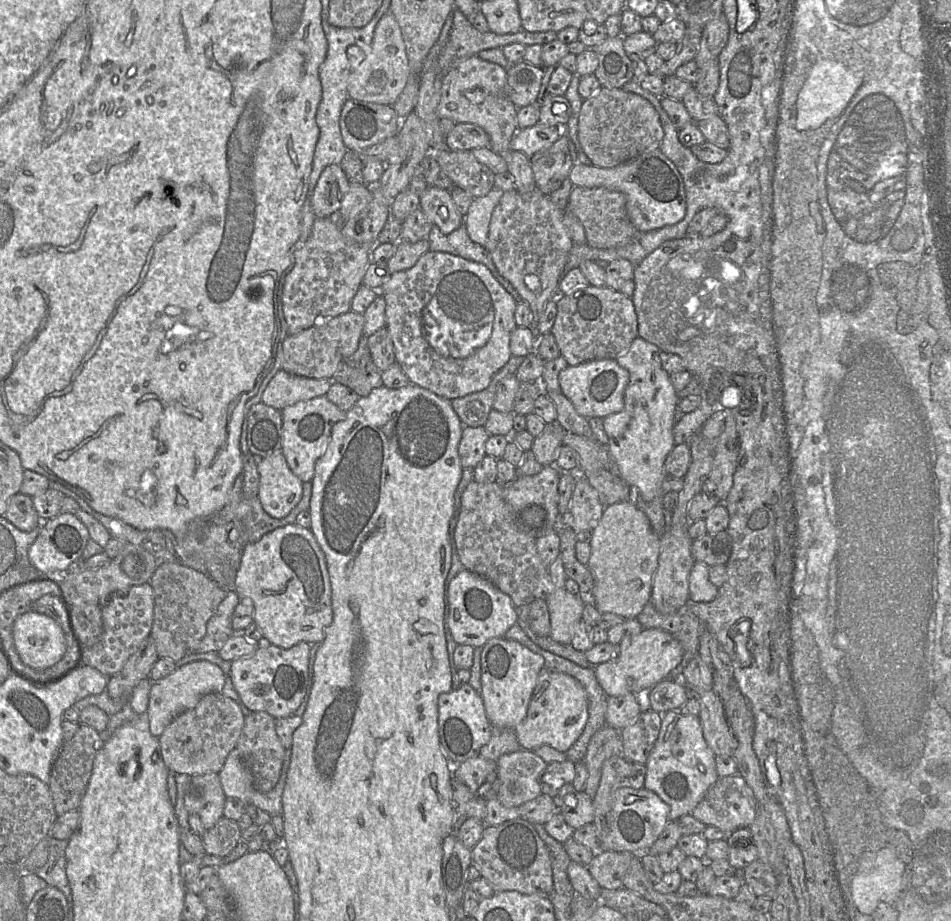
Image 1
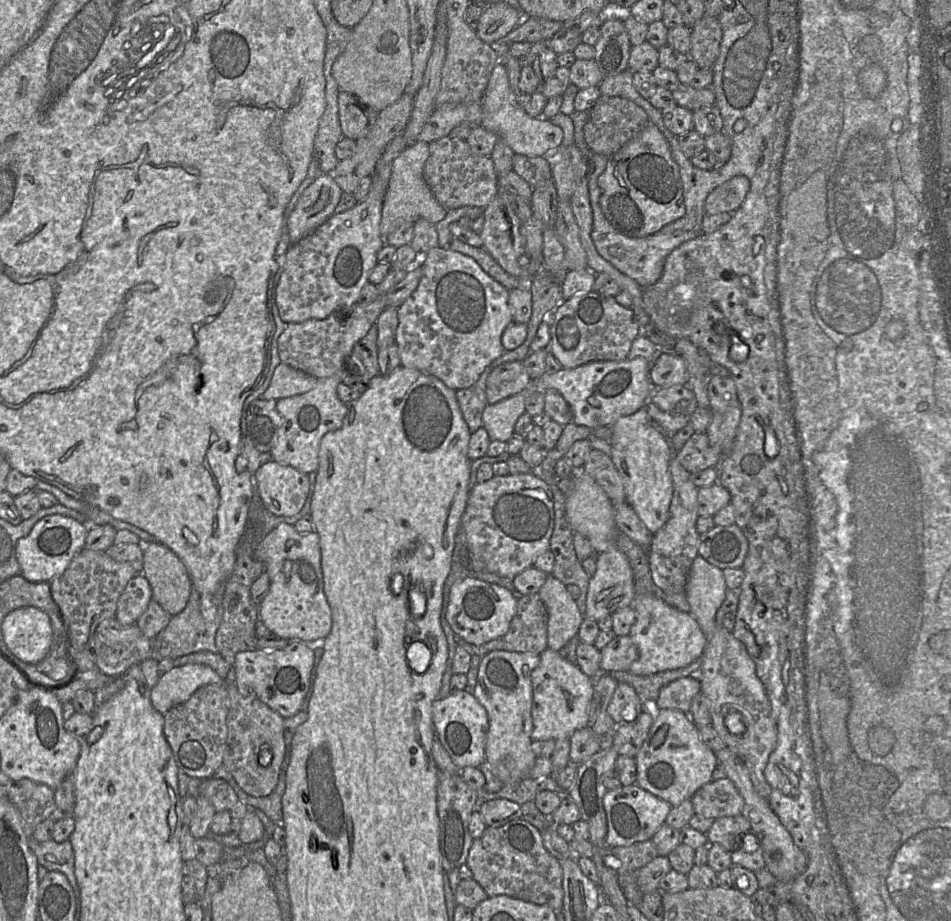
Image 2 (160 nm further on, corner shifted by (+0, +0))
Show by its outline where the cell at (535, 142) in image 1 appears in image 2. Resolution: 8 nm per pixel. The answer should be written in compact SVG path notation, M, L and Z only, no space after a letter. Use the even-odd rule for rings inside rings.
M499 61L492 70L483 99L481 126L502 138L515 154L549 157L563 141L563 130L544 117L531 117L511 91L506 67Z

